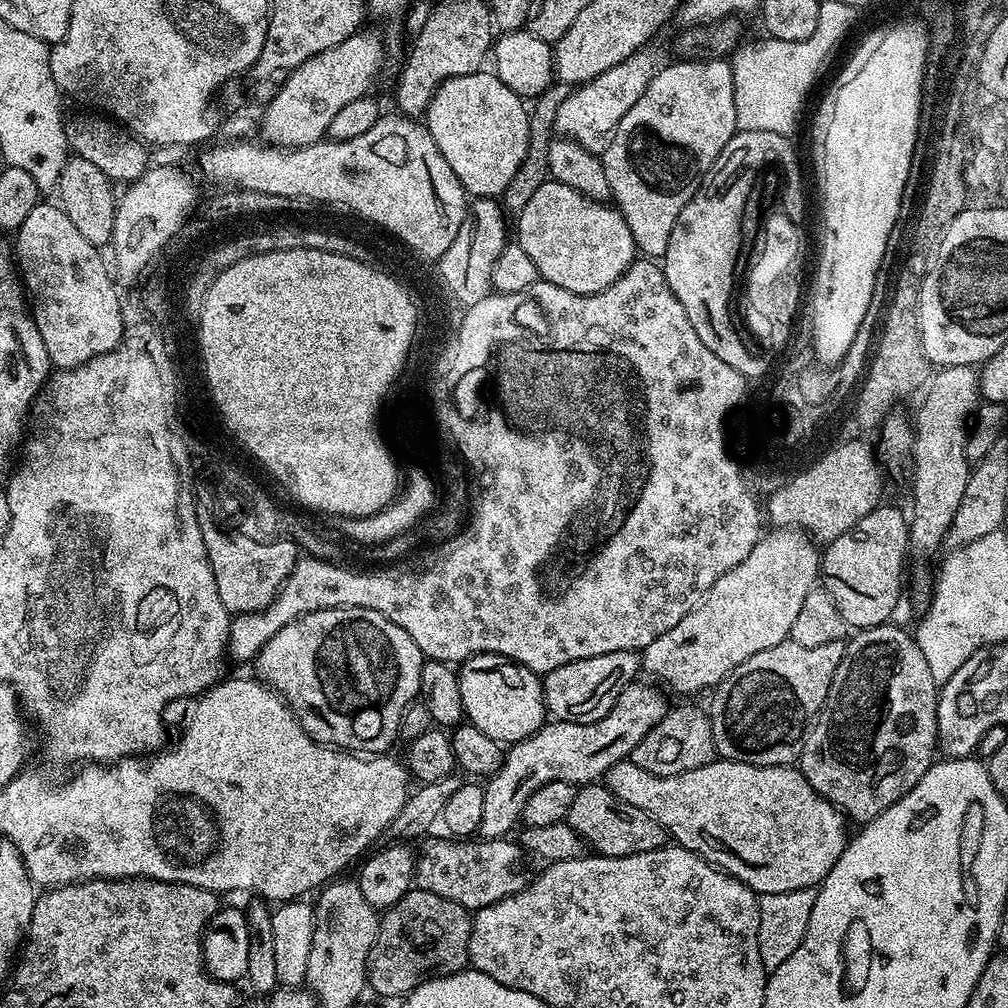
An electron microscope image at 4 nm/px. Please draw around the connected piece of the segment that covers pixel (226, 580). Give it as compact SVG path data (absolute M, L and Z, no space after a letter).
M197 516L197 522L202 530L208 561L214 570L214 586L218 586L222 606L226 606L229 614L263 612L294 570L298 559L297 541L290 538L286 542L270 542L270 546L260 547L249 540L228 540L228 536L220 536L216 528L208 524L208 516Z

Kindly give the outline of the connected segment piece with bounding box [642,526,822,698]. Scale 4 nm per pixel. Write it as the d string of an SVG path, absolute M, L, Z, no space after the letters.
M780 526L772 531L776 532L765 531L754 550L750 550L738 566L726 570L714 586L710 586L695 612L686 614L674 630L666 630L662 638L654 638L654 642L642 650L643 671L649 672L653 676L649 677L663 685L669 693L677 692L680 698L691 697L688 696L691 692L707 693L721 684L739 664L746 662L746 658L754 658L754 654L762 654L762 650L770 650L770 646L778 646L791 637L794 618L798 618L798 610L802 610L806 594L817 587L822 552L817 541L801 529Z

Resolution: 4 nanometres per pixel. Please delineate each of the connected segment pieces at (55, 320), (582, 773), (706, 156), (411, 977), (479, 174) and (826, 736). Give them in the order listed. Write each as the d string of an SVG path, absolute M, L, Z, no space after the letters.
M56 202L36 204L34 210L26 214L26 222L22 222L22 226L16 229L14 239L14 260L30 301L32 320L38 326L38 334L42 334L49 361L57 369L76 368L90 358L98 358L114 350L121 335L121 321L126 312L125 309L120 309L120 296L116 293L117 281L106 260L104 265L104 260L100 257L101 249L95 248L90 242L86 242L86 238L82 238L82 233L74 227L70 218L66 218Z
M640 683L626 685L622 694L618 694L618 698L612 701L608 713L594 722L575 724L552 720L525 740L511 745L500 769L493 776L487 777L483 785L486 802L482 809L479 835L486 840L507 837L511 833L508 831L515 824L521 823L520 814L526 798L530 798L534 790L546 786L546 782L570 782L583 786L607 777L609 768L629 759L634 746L638 746L638 742L642 742L642 738L654 730L654 726L668 713L670 707L670 701L667 700L669 697L655 683Z
M724 58L692 59L681 59L681 64L665 63L650 86L646 86L642 98L626 110L622 122L618 122L612 132L610 146L602 153L614 207L626 218L630 234L634 234L637 253L644 258L664 257L666 246L670 246L670 234L674 234L674 222L678 222L678 214L686 210L686 202L694 198L700 189L700 181L738 131L731 63Z
M413 890L380 916L378 938L368 959L367 987L380 996L403 998L427 980L463 972L469 967L472 916L469 909L433 892Z
M481 70L474 74L462 74L442 82L434 94L434 98L428 103L426 113L426 127L434 138L442 158L450 162L450 170L458 178L458 182L464 187L465 193L472 198L500 198L510 186L522 166L527 154L527 139L530 138L530 126L528 125L529 109L525 101L506 82L498 79L495 71Z
M889 622L873 628L859 629L853 635L856 637L845 643L844 657L842 662L838 662L838 670L834 670L834 682L830 682L830 690L824 707L820 709L820 713L812 721L808 731L804 733L804 743L800 746L798 767L801 774L806 778L806 782L810 782L810 786L814 786L814 790L819 796L836 805L837 809L843 812L849 821L857 820L857 825L860 826L878 818L878 814L882 814L882 810L894 806L894 802L898 802L898 798L905 796L918 782L918 778L922 778L922 774L926 774L928 767L933 764L934 755L932 756L932 751L935 753L938 748L936 742L938 685L934 682L934 677L930 674L930 666L926 666L926 658L922 658L922 650L918 650L915 639L909 633L907 636L902 629L895 628L894 625L895 623Z

